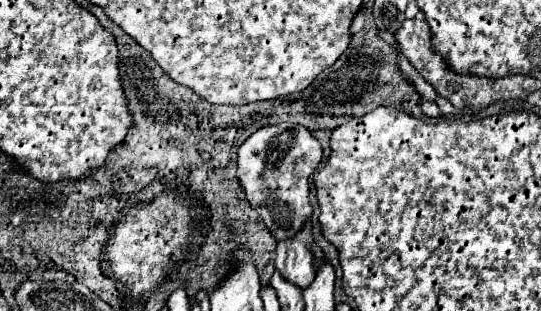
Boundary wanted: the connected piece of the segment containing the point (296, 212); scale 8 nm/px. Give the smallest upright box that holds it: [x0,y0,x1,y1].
[237,125,323,239]

